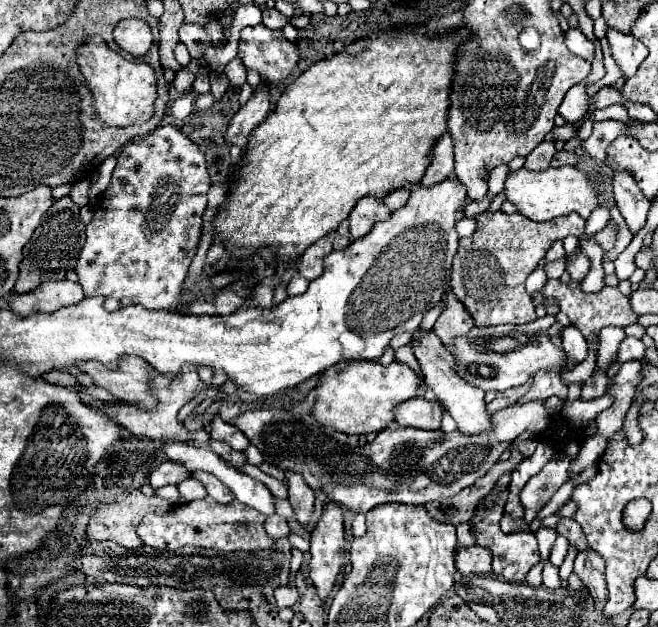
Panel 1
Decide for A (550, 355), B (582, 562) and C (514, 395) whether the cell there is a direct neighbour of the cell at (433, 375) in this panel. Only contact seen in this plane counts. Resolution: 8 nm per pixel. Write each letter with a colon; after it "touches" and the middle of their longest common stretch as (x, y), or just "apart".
A: touches (465, 378)
B: apart
C: touches (487, 410)

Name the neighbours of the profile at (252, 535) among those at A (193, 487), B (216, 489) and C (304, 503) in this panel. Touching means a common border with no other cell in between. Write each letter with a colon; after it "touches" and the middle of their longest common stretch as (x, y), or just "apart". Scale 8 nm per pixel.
A: touches (196, 499)
B: touches (219, 502)
C: apart

